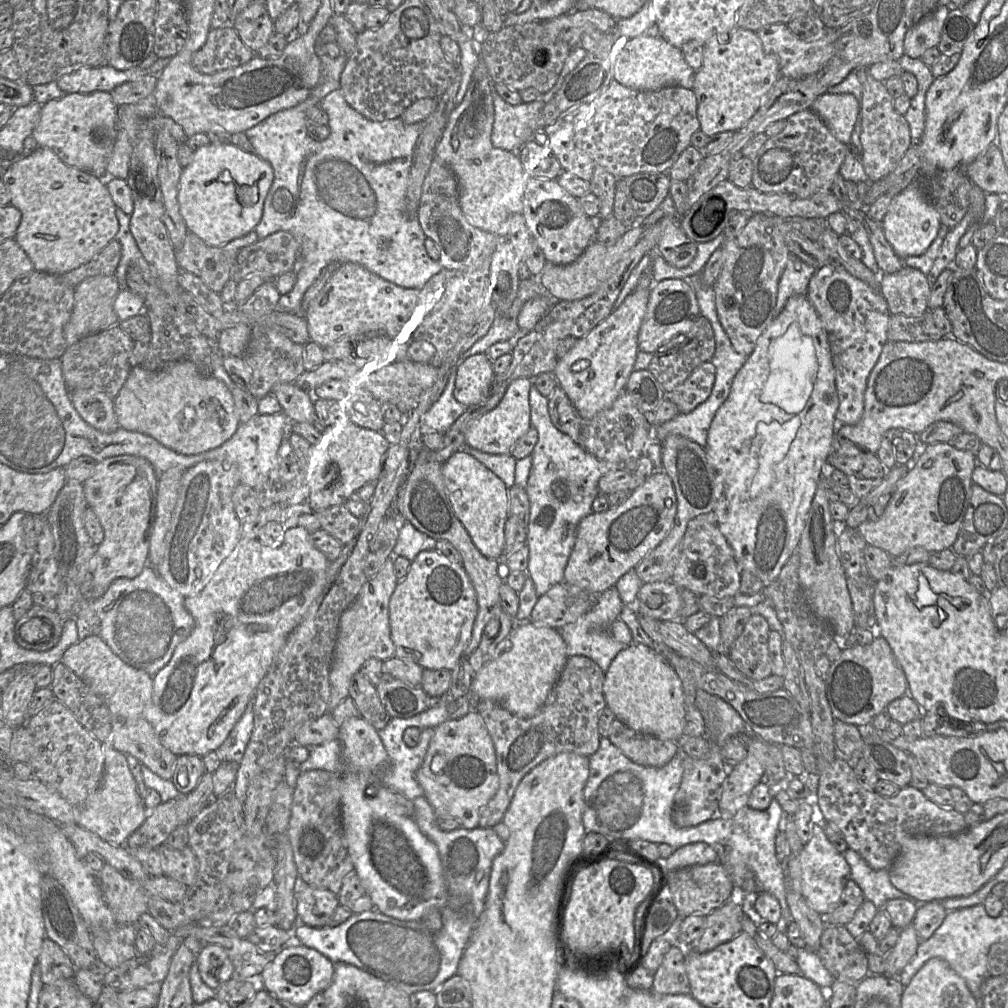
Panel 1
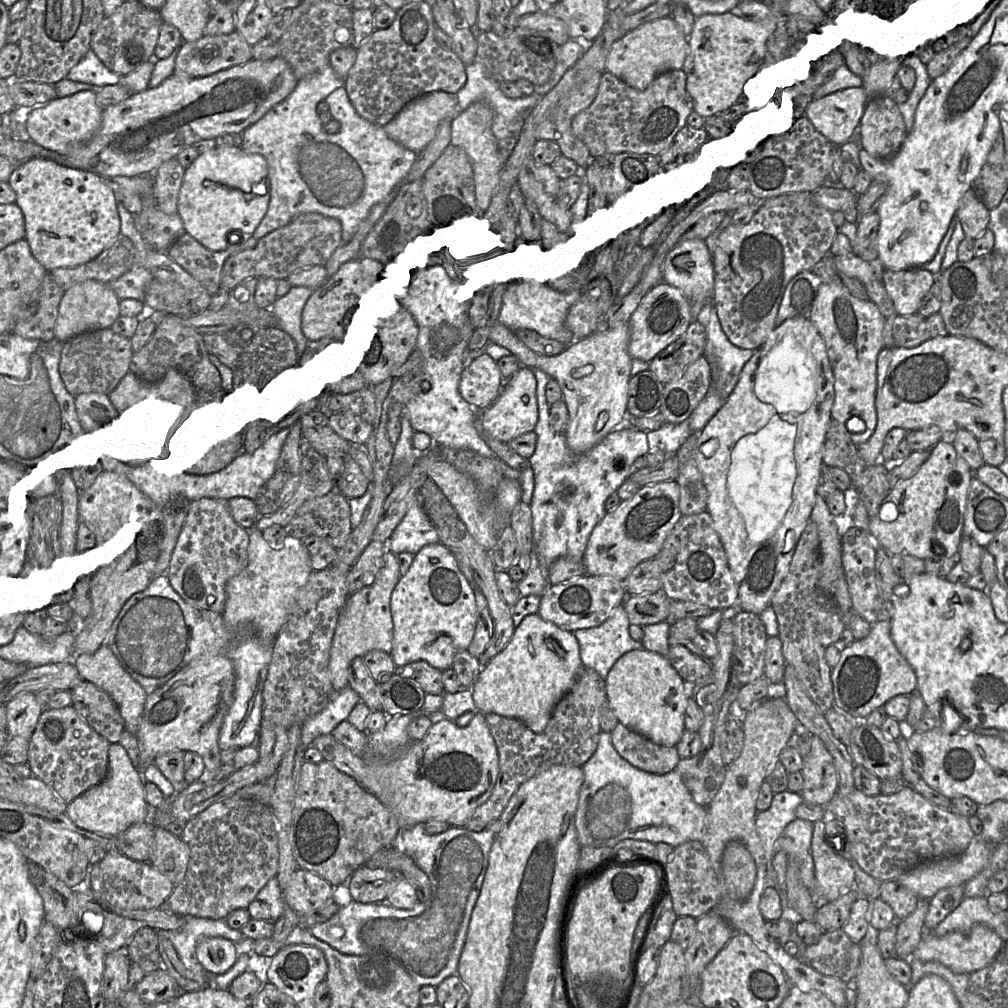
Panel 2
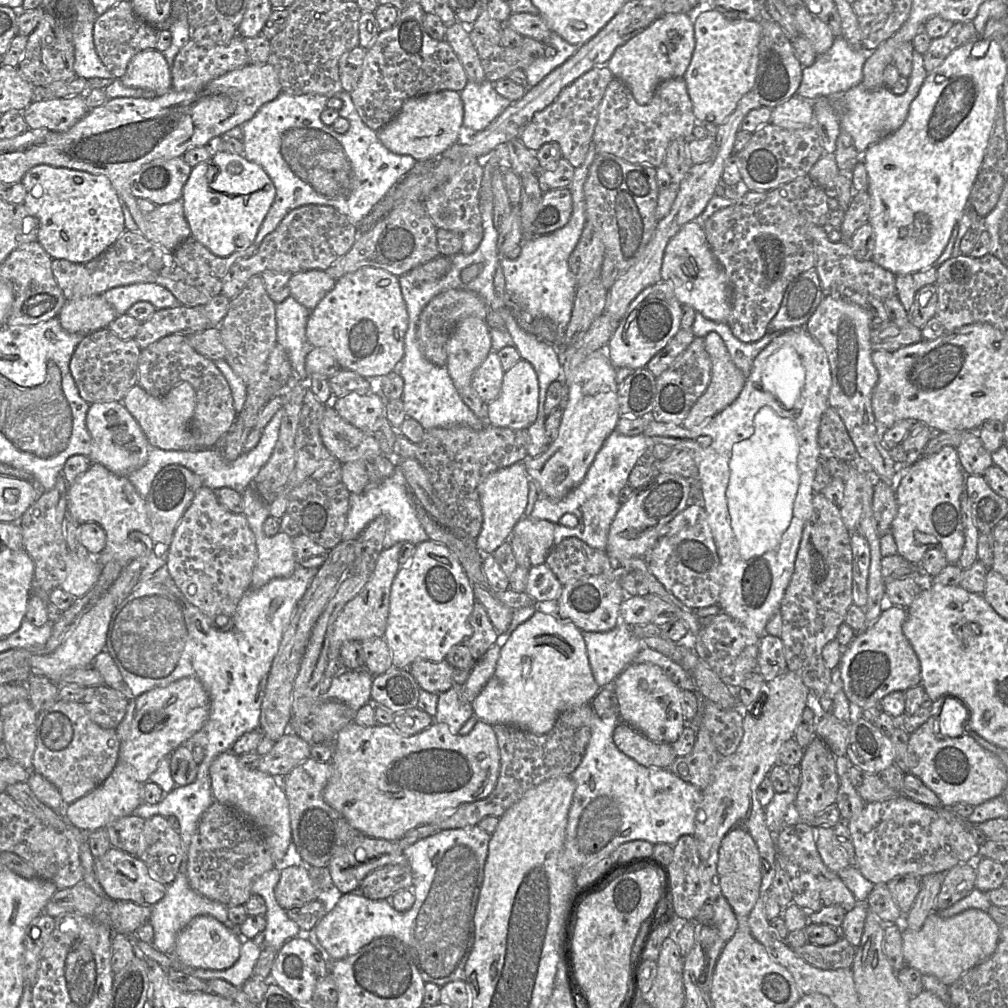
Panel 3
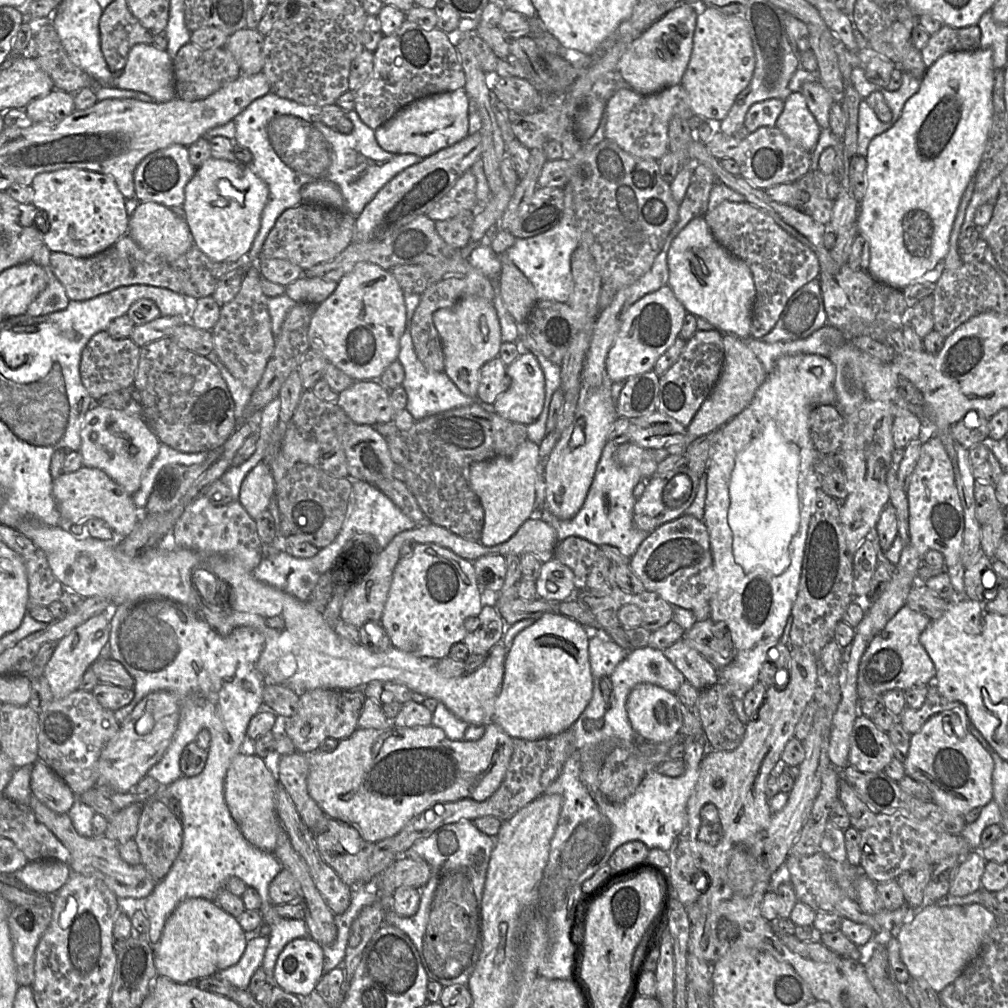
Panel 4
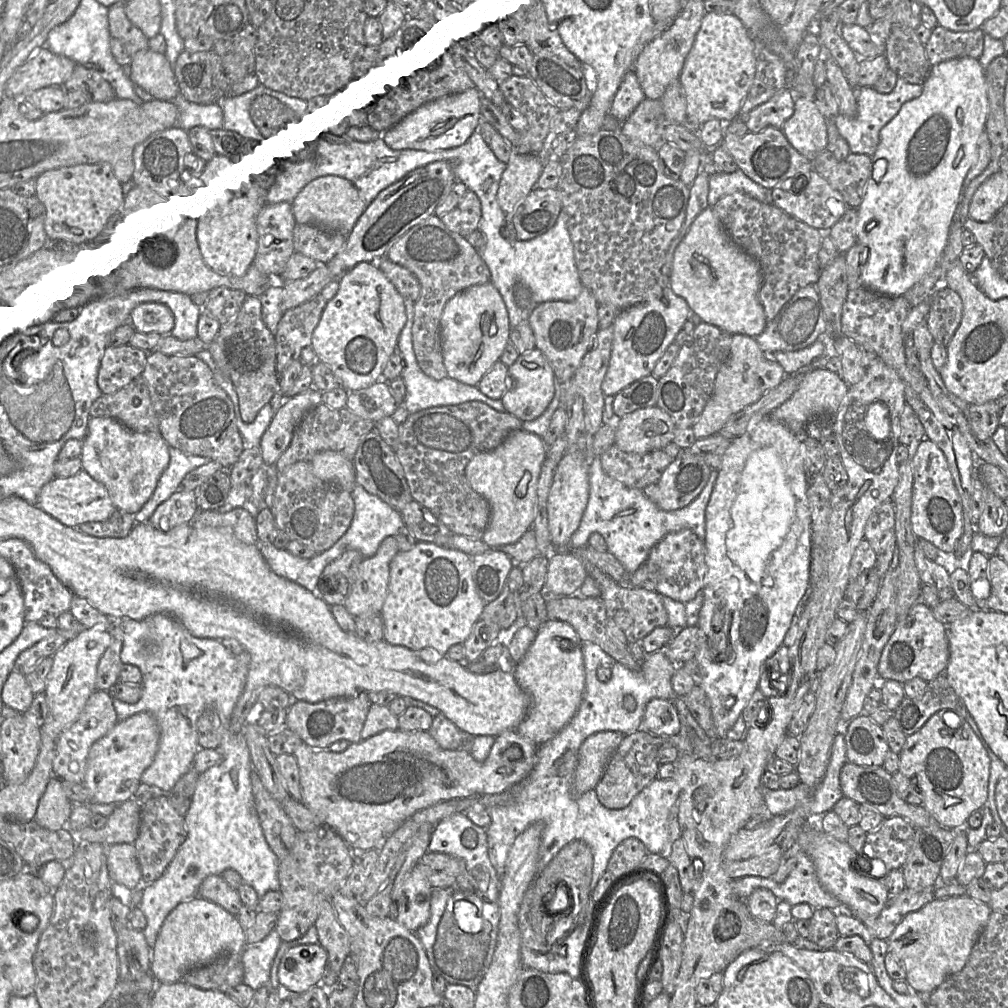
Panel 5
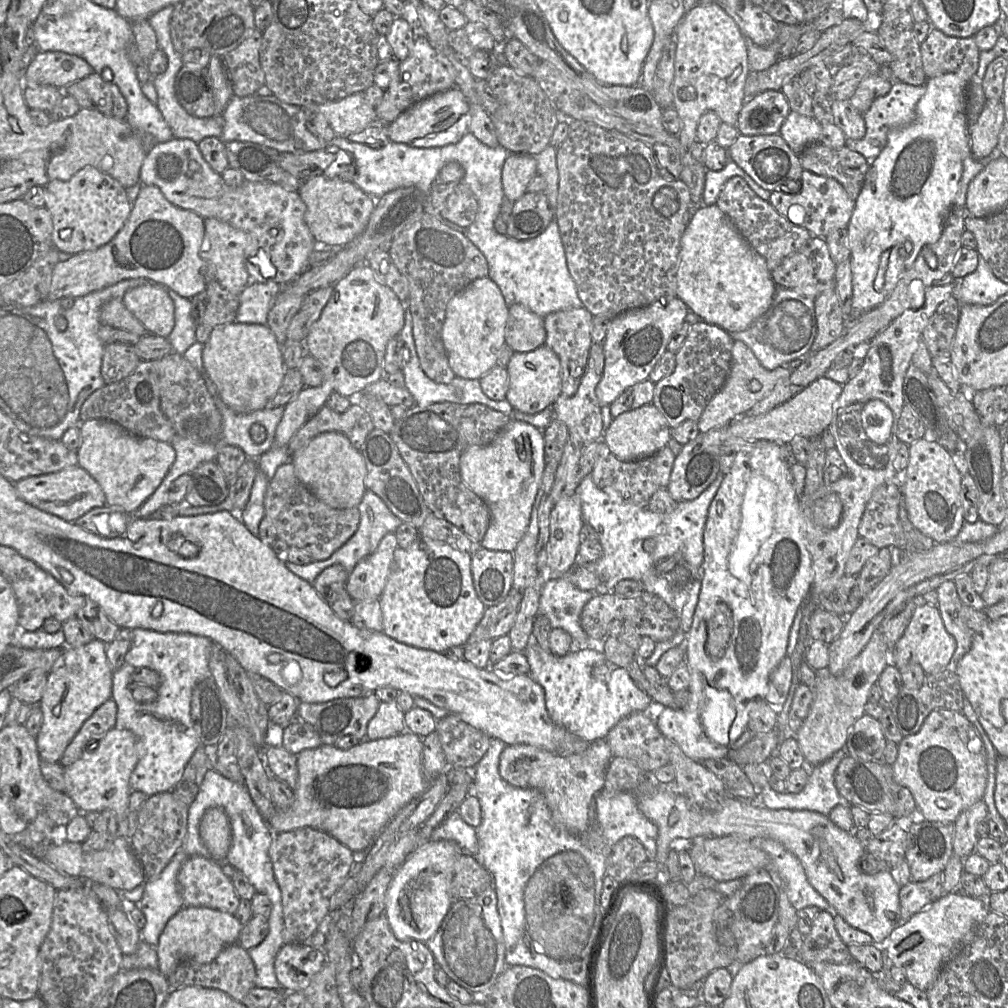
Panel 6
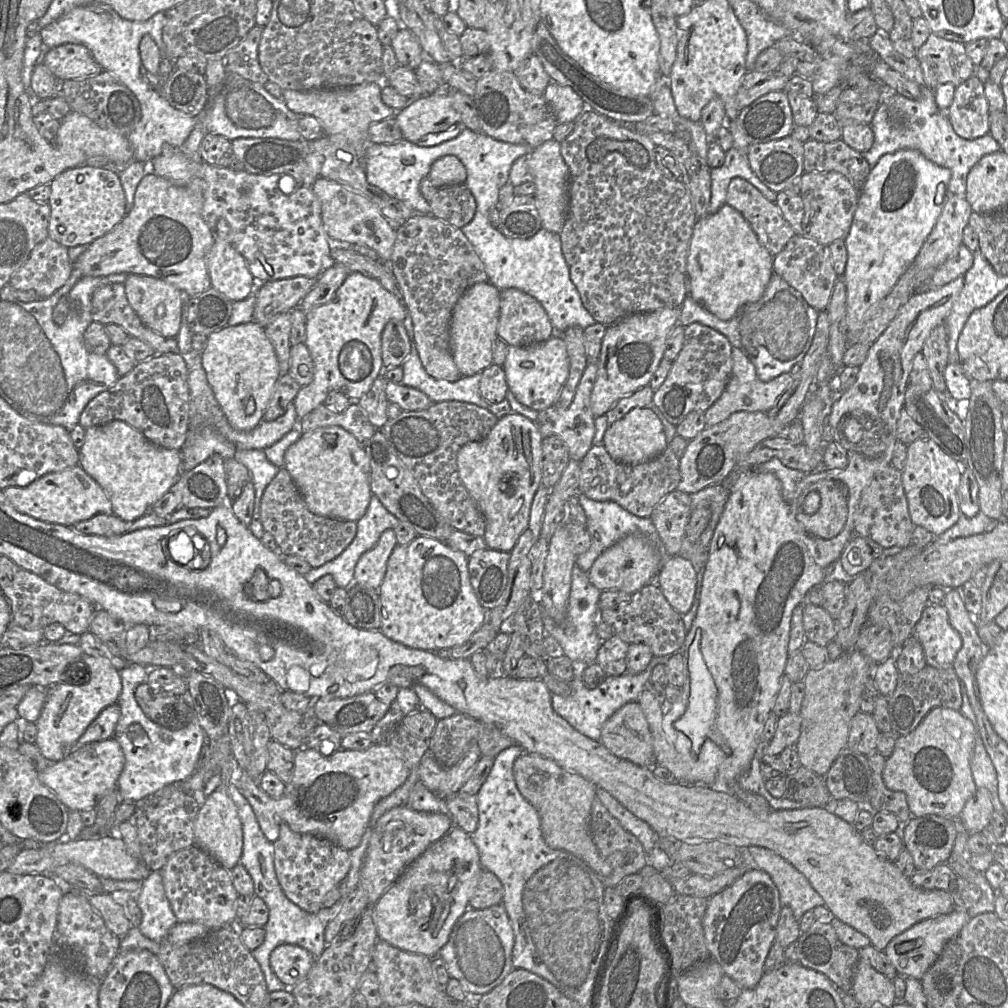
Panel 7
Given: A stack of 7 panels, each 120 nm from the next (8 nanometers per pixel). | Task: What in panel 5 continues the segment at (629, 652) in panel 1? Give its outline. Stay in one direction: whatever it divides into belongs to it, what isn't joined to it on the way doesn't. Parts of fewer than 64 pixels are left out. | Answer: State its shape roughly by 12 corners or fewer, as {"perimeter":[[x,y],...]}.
{"perimeter":[[652,699],[642,728],[657,736],[681,731],[670,700]]}

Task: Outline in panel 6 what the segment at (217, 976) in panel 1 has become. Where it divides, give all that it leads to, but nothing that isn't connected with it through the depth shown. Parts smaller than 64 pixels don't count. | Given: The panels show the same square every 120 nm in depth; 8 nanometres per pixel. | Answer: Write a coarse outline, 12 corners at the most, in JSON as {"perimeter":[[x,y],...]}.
{"perimeter":[[183,907],[155,947],[168,976],[183,961],[211,962],[239,942],[233,914]]}

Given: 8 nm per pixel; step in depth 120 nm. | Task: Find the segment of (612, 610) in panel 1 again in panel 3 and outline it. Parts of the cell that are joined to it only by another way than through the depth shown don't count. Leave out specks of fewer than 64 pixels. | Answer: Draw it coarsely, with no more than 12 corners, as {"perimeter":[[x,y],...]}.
{"perimeter":[[620,621],[583,632],[591,671],[610,687],[644,647]]}

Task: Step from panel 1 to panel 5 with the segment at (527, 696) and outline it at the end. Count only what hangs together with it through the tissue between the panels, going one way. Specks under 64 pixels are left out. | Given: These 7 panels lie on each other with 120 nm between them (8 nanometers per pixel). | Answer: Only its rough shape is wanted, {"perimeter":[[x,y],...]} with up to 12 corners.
{"perimeter":[[547,620],[512,673],[529,696],[516,732],[545,743],[585,688],[582,641]]}

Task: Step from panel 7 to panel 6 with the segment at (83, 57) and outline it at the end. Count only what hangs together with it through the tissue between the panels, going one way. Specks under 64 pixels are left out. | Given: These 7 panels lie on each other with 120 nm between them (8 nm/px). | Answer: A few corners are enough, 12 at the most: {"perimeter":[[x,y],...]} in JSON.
{"perimeter":[[39,52],[24,87],[65,89],[93,72],[79,56]]}

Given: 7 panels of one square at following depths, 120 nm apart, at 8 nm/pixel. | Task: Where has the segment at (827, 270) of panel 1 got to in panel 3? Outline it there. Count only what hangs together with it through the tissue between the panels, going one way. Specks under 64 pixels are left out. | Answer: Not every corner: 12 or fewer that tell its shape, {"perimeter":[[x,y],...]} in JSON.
{"perimeter":[[825,296],[806,327],[831,368],[828,405],[873,477],[900,482],[872,393],[872,317]]}

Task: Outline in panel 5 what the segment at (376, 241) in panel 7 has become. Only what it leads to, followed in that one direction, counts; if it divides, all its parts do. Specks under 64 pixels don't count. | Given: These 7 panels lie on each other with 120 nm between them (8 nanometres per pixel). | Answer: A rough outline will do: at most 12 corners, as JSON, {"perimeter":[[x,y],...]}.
{"perimeter":[[334,174],[310,180],[294,197],[296,223],[348,235],[365,204]]}

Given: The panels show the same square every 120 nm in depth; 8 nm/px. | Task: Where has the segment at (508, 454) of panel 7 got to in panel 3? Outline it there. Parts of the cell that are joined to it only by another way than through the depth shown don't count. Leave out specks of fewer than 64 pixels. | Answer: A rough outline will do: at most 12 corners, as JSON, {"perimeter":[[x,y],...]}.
{"perimeter":[[524,463],[479,485],[483,523],[475,545],[492,555],[524,517]]}

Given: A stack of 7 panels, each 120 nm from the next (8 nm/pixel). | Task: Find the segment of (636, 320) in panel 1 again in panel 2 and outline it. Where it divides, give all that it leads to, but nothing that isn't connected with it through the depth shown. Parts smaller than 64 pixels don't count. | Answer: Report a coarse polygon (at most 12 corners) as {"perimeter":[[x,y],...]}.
{"perimeter":[[496,316],[493,341],[559,383],[576,454],[627,416],[629,321],[530,349]]}

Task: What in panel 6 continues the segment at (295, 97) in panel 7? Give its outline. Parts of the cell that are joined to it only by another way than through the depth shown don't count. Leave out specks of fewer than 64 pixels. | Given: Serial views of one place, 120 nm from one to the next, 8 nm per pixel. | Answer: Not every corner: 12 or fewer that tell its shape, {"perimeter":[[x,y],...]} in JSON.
{"perimeter":[[357,92],[302,107],[321,113],[337,136],[362,131],[377,119]]}

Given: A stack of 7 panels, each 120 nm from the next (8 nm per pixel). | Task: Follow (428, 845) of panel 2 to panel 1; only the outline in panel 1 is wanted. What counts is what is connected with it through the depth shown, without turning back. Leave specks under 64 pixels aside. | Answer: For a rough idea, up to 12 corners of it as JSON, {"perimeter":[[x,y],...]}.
{"perimeter":[[413,819],[436,845],[449,896],[440,930],[373,908],[296,942],[407,994],[457,973],[484,909],[492,828],[443,831]]}

